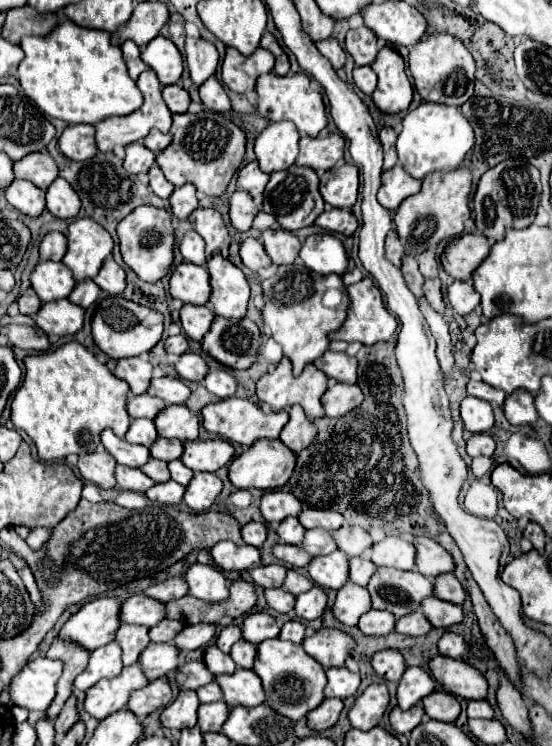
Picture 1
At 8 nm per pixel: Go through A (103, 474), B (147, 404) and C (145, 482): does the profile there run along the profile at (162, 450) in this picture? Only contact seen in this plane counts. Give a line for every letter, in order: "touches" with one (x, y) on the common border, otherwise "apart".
A: apart
B: apart
C: apart

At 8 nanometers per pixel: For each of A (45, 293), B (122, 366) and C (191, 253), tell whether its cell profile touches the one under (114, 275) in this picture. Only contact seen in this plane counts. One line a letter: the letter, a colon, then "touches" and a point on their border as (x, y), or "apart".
A: apart
B: apart
C: apart

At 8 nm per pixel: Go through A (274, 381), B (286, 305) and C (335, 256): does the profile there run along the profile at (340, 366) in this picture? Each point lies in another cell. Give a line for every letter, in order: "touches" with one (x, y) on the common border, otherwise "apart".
A: touches (322, 371)
B: touches (321, 355)
C: apart

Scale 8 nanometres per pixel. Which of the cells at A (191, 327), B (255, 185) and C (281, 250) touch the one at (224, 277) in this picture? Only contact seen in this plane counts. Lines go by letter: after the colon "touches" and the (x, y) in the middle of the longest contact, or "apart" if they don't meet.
A: touches (211, 310)
B: apart
C: apart

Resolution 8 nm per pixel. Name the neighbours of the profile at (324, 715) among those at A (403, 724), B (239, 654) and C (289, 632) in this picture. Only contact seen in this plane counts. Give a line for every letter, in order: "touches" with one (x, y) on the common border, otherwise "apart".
A: apart
B: apart
C: apart

